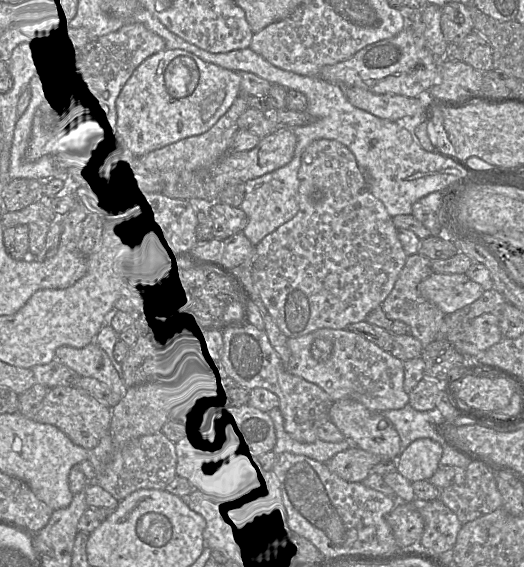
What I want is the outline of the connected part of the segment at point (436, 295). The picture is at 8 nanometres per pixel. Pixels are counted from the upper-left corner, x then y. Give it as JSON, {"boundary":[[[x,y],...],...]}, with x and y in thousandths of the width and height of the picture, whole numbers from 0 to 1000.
{"boundary":[[[823,481],[798,503],[798,515],[849,554],[865,552],[910,529],[926,511],[887,481]]]}

